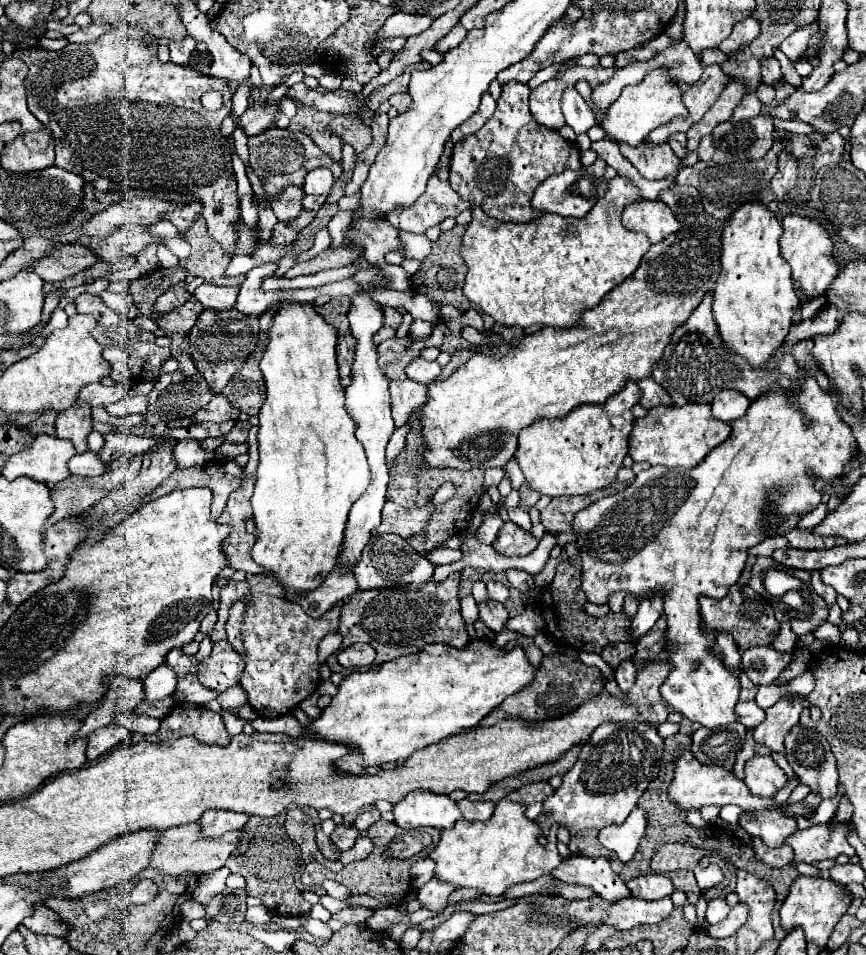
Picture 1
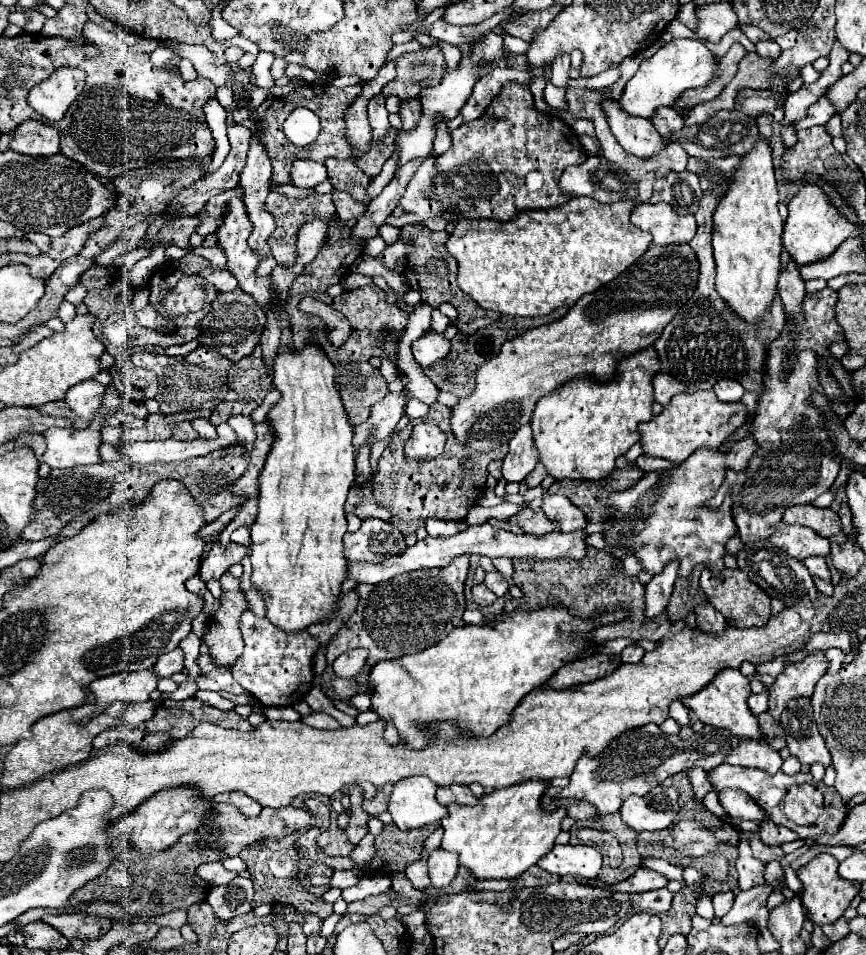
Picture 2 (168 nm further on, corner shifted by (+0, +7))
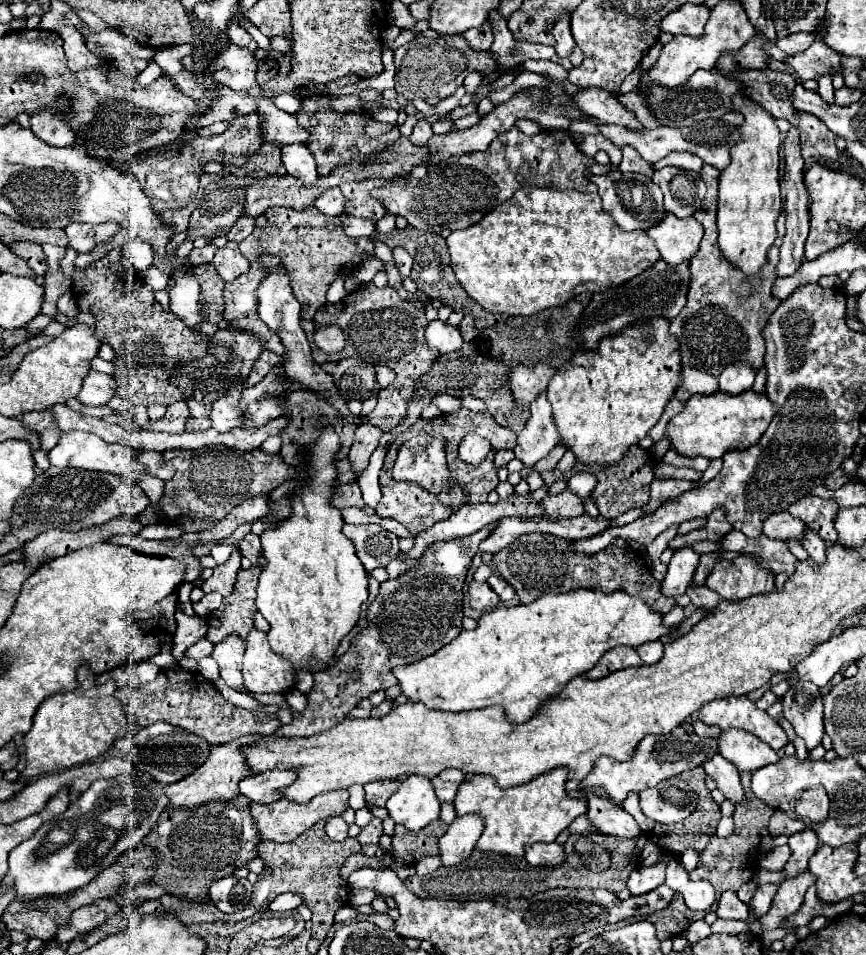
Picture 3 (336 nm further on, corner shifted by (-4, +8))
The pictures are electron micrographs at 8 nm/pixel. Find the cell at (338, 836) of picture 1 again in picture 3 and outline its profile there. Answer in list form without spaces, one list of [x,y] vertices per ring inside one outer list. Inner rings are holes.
[[[373,817],[373,819],[369,821],[369,825],[365,825],[365,827],[361,829],[361,833],[357,835],[357,841],[359,841],[361,845],[377,843],[377,841],[379,841],[379,835],[381,835],[381,833],[383,833],[383,827],[381,827],[381,819]]]

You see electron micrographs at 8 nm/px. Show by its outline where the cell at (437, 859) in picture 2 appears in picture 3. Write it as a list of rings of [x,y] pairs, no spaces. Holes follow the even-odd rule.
[[[479,815],[457,817],[437,843],[441,863],[445,867],[453,867],[465,861],[471,855],[481,831],[483,831],[483,821],[479,819]]]

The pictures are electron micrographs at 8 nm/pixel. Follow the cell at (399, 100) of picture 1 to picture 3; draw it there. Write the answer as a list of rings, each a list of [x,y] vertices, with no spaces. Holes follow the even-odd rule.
[[[419,119],[417,121],[417,125],[413,127],[413,133],[411,133],[411,143],[413,145],[419,145],[419,147],[423,147],[423,143],[427,143],[427,139],[433,135],[433,131],[431,131],[431,123],[427,121],[427,119]]]

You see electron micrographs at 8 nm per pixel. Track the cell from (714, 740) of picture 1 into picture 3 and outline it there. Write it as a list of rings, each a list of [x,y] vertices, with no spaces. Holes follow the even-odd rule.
[[[645,735],[637,749],[633,751],[633,759],[629,761],[613,761],[613,759],[599,759],[591,773],[579,783],[579,789],[601,787],[613,805],[623,805],[629,793],[641,793],[643,789],[655,787],[659,781],[677,777],[683,771],[703,765],[707,759],[719,753],[719,739],[717,737],[699,737],[699,735],[685,735],[683,739],[675,739],[671,735]]]

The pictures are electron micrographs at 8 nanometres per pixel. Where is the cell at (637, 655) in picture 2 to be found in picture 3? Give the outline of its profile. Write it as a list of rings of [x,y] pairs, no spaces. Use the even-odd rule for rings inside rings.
[[[649,641],[649,643],[641,645],[637,649],[637,653],[643,659],[643,663],[655,663],[655,661],[659,661],[663,657],[663,645],[659,641]]]

